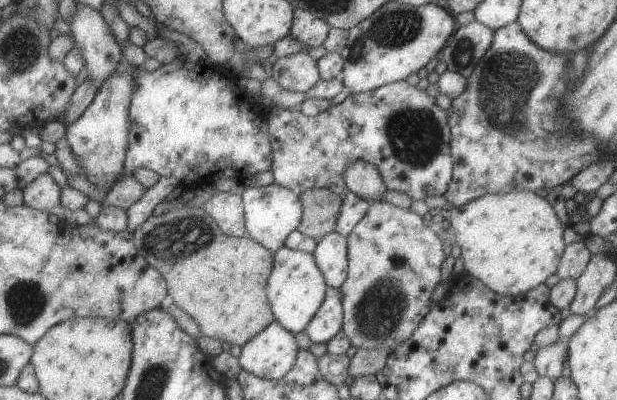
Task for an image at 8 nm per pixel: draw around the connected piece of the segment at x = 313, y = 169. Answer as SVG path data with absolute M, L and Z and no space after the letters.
M407 81L395 82L366 92L351 93L343 102L327 111L309 117L301 109L274 107L269 112L268 126L272 137L273 183L303 192L329 188L343 199L350 191L343 173L351 162L365 160L375 164L385 178L389 190L408 193L414 200L431 195L445 195L454 180L454 155L451 153L452 129L449 114L441 109L427 91L411 86Z

